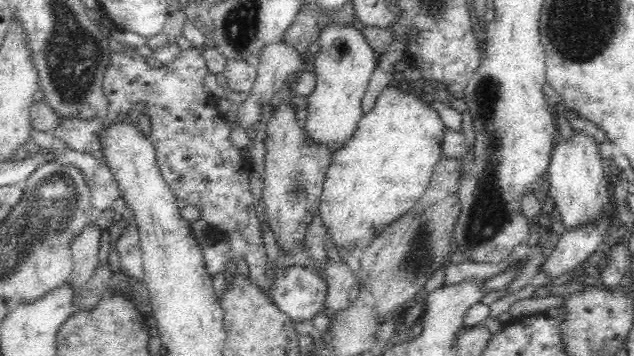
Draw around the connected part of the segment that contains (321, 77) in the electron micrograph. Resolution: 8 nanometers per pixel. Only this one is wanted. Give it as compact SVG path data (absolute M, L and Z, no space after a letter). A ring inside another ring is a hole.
M332 24L325 27L319 36L320 50L314 58L316 88L308 99L305 125L302 126L306 139L334 152L344 143L351 141L362 118L362 100L370 77L377 68L378 56L364 39L362 32L354 26Z

